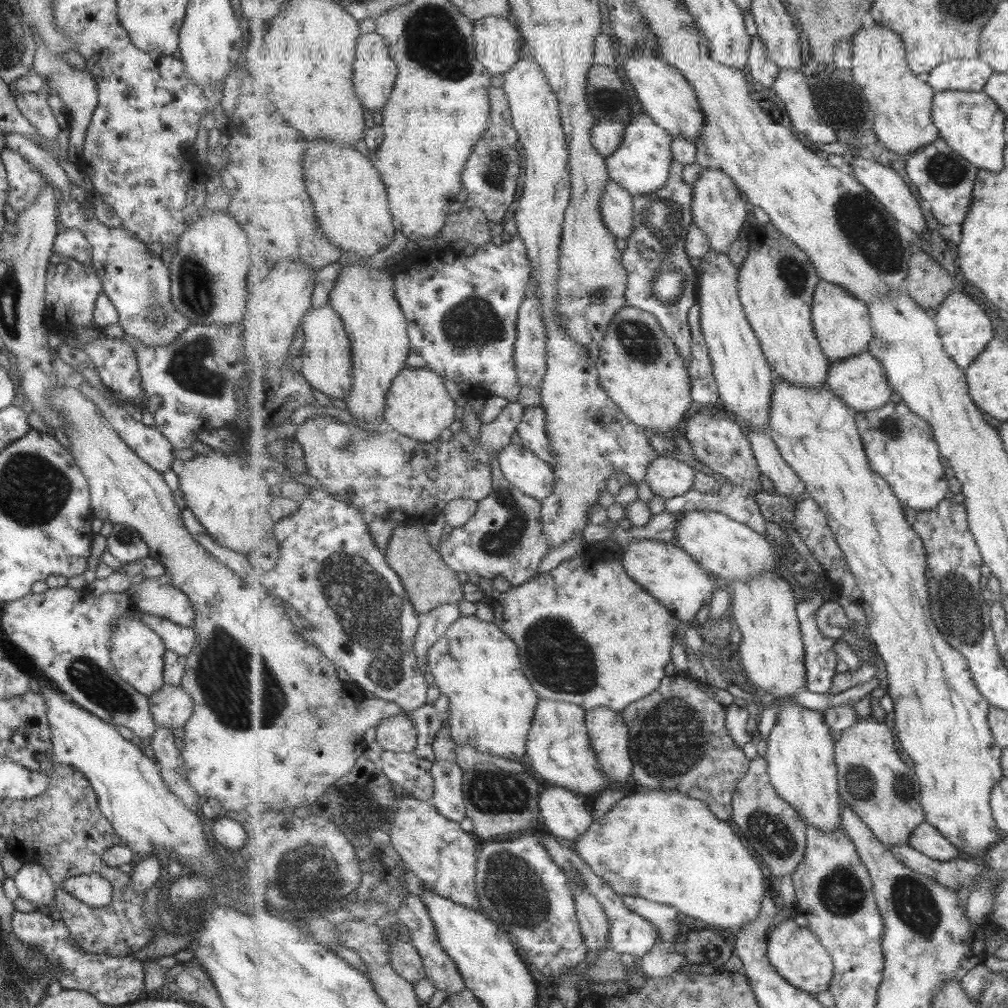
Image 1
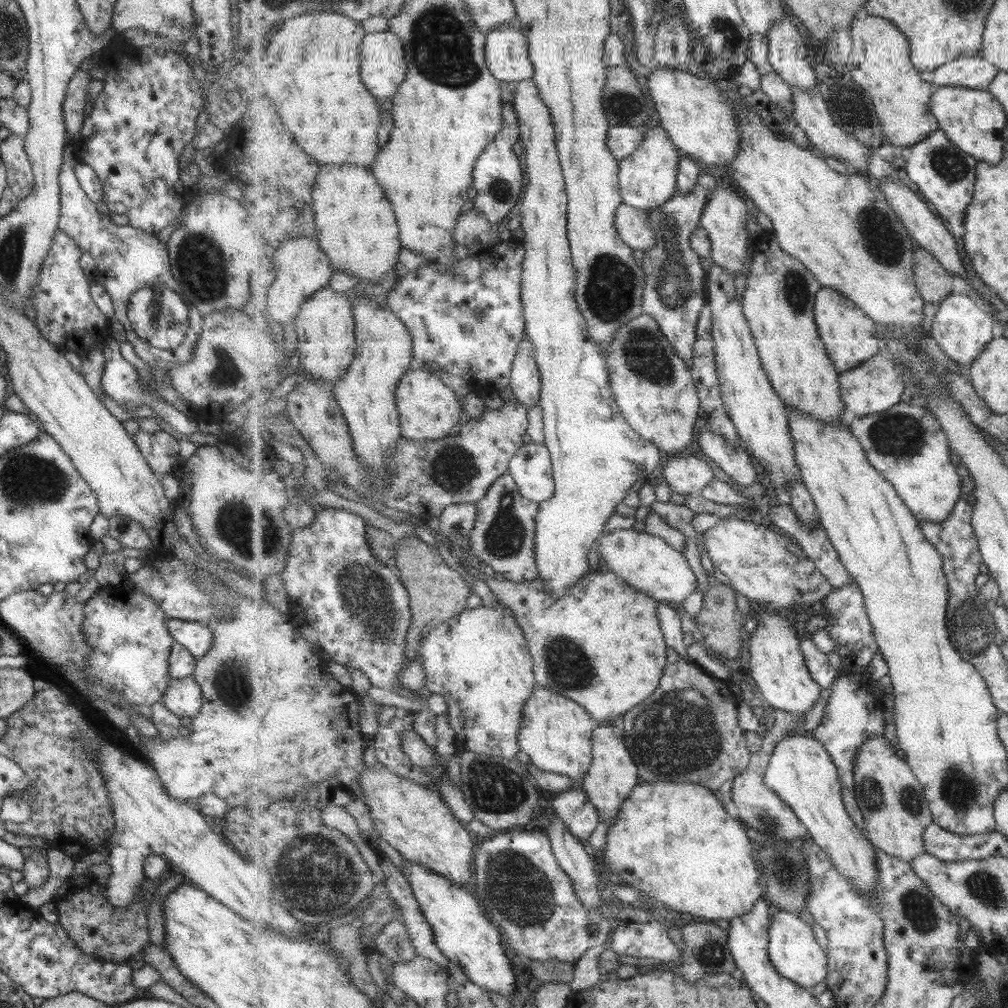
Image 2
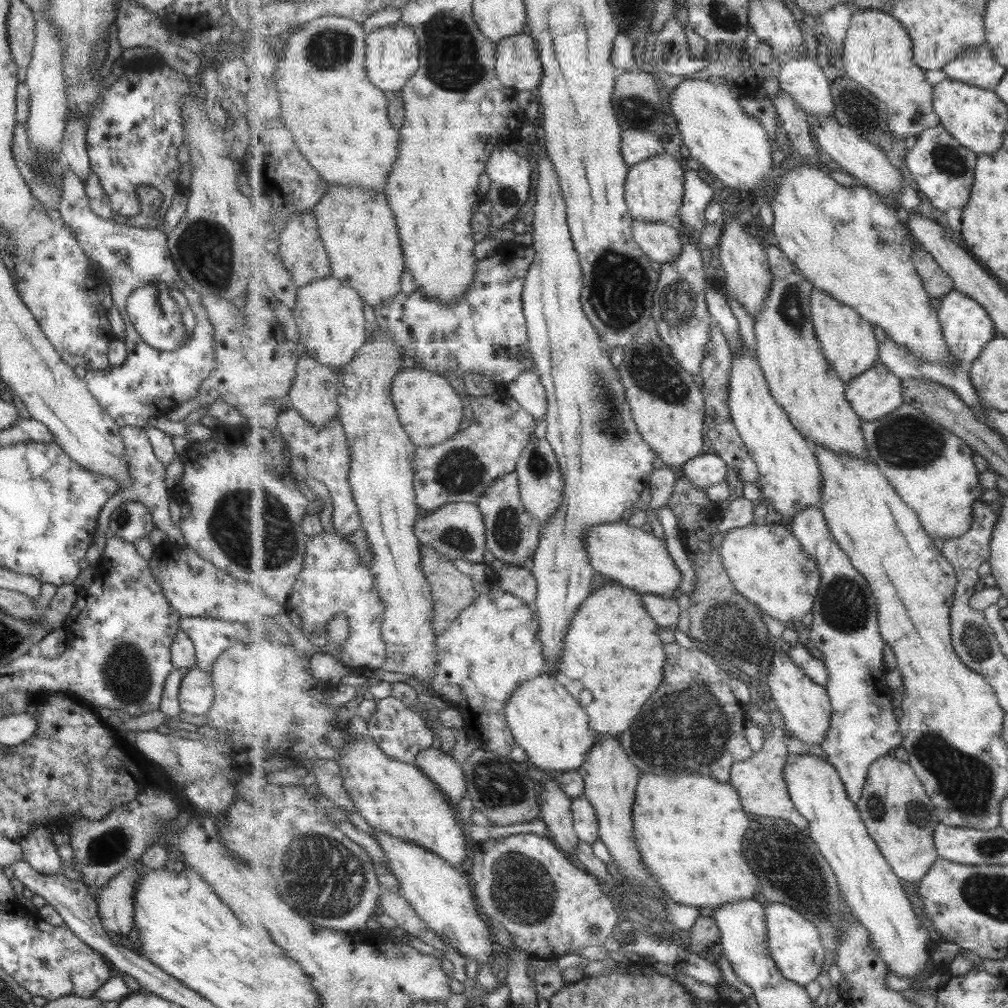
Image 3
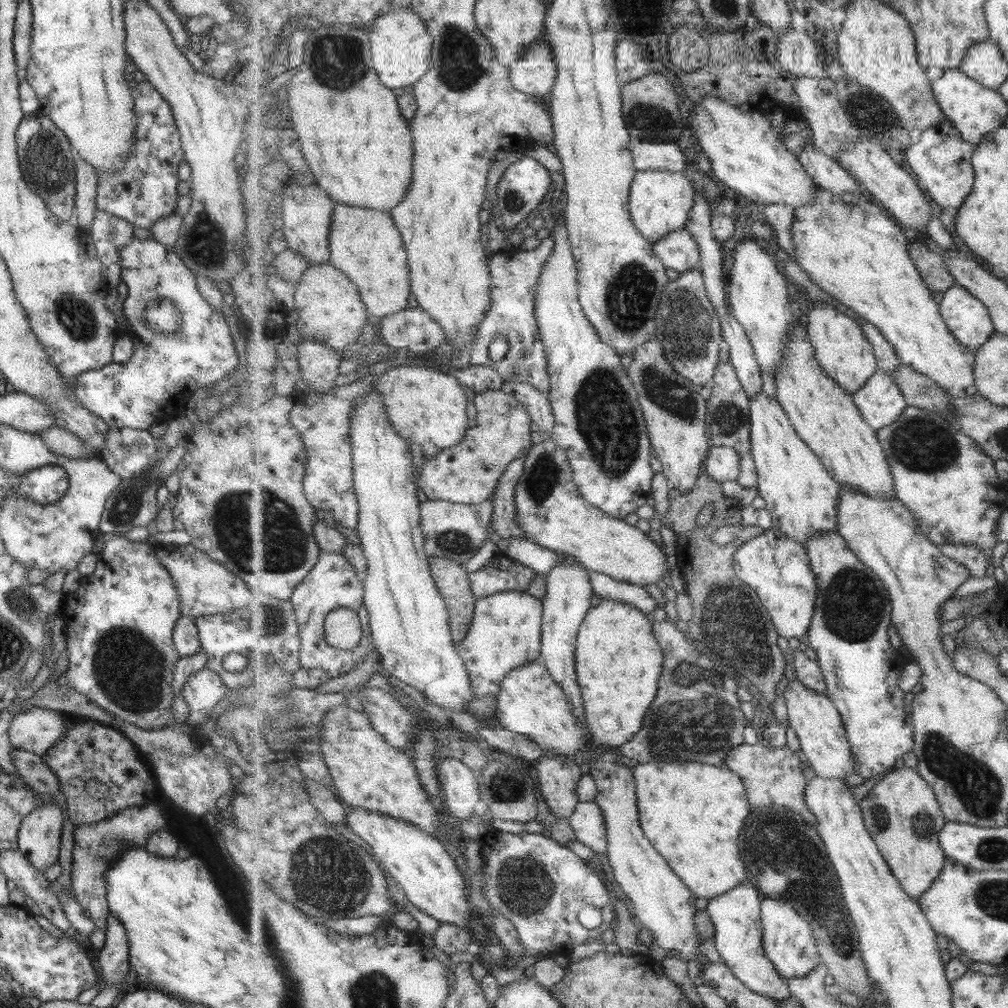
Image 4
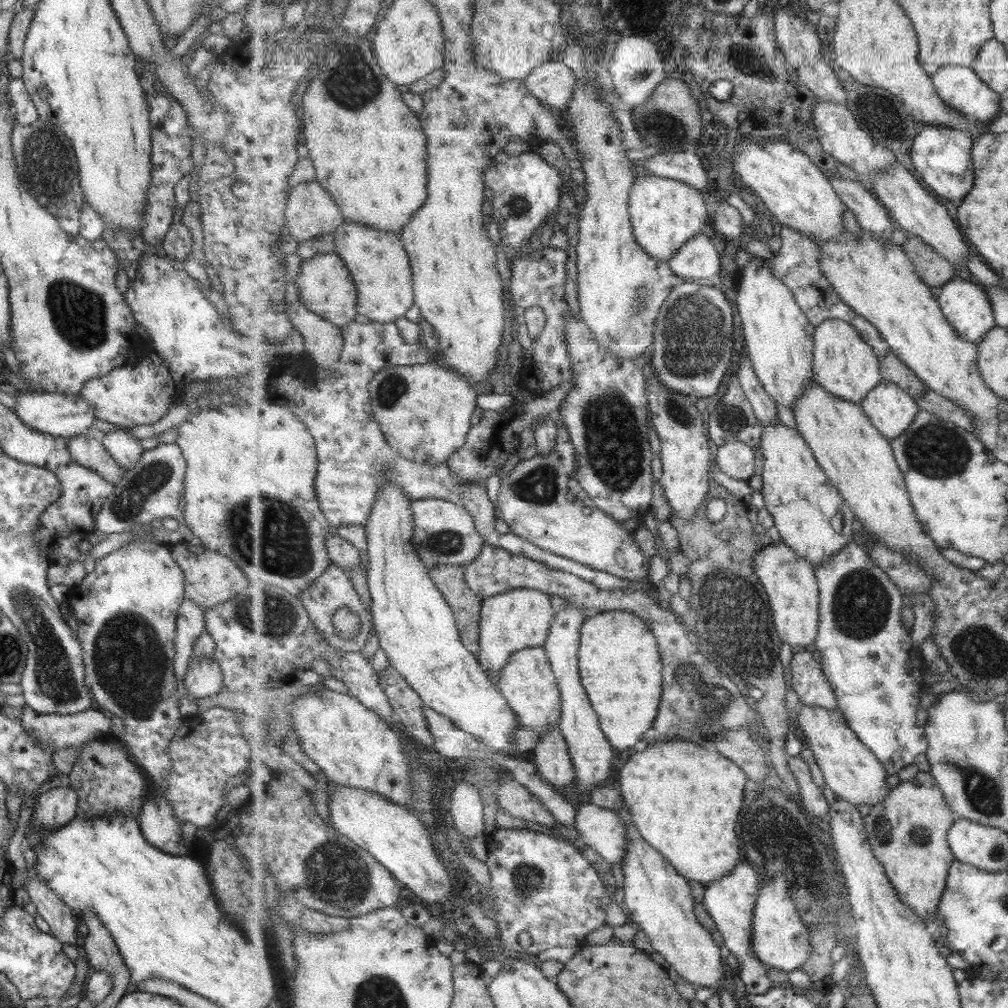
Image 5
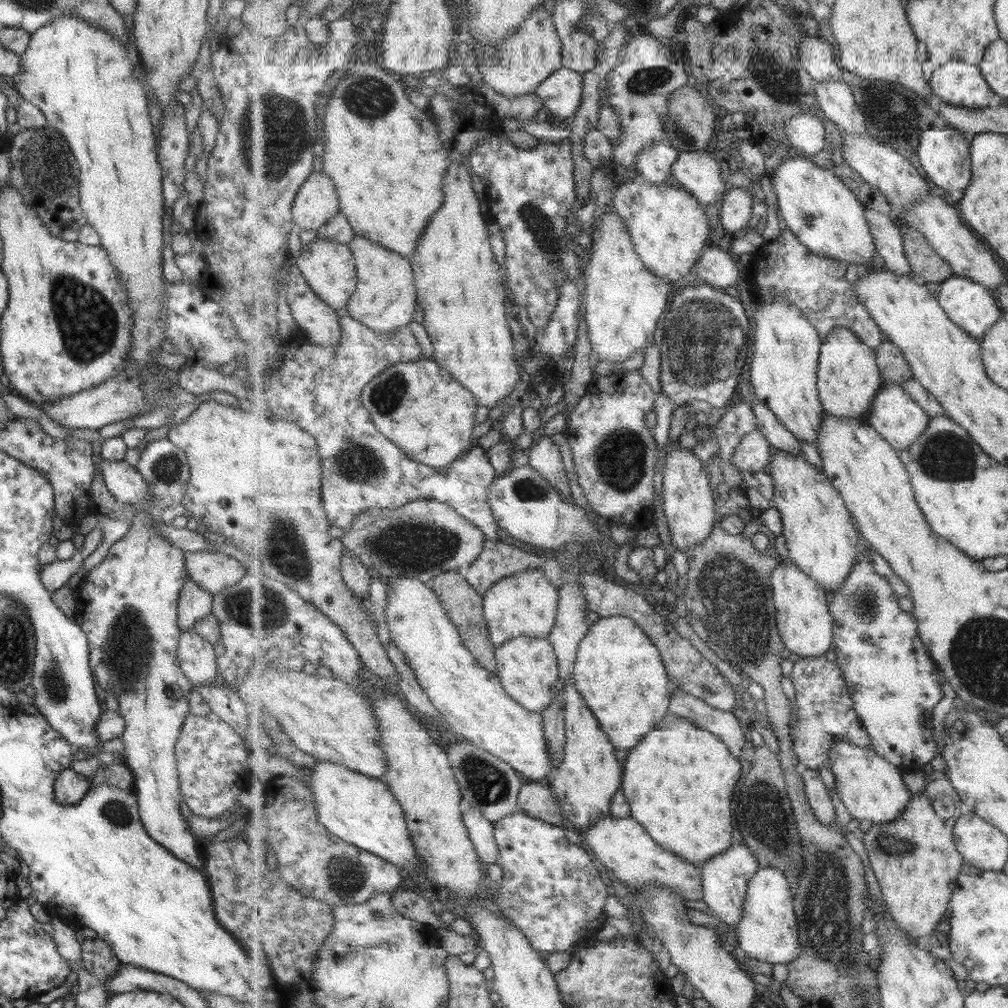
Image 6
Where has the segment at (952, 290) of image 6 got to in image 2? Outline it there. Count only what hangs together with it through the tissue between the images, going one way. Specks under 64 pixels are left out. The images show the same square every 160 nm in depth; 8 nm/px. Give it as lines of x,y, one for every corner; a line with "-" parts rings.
951,292
950,296
940,303
929,336
936,340
945,355
968,369
995,338
993,318
977,306
975,298
971,298
967,294

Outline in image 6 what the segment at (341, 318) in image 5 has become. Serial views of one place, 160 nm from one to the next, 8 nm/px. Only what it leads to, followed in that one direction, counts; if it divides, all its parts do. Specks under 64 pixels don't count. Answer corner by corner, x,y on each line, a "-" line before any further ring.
315,238
304,246
296,264
309,286
331,307
344,313
358,286
358,269
351,247
328,238

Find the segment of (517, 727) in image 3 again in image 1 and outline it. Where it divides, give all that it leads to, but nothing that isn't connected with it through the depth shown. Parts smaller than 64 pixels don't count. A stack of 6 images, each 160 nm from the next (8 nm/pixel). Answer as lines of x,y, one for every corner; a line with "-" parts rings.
540,698
528,735
526,754
530,758
529,766
541,780
545,780
545,784
549,782
549,786
559,786
577,794
587,794
594,800
611,787
592,745
586,725
586,712
585,708
574,702

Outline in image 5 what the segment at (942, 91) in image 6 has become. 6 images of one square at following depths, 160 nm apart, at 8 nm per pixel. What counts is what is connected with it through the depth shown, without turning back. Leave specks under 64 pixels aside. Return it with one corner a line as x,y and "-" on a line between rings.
943,66
932,78
945,103
979,122
992,122
1001,112
1001,96
972,67

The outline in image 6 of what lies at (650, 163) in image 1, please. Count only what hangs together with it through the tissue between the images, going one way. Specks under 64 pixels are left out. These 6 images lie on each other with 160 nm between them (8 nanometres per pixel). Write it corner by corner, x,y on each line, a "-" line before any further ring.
639,179
614,183
611,191
611,208
624,218
643,262
655,274
671,283
692,272
707,247
705,242
710,232
709,220
702,202
685,188
658,185

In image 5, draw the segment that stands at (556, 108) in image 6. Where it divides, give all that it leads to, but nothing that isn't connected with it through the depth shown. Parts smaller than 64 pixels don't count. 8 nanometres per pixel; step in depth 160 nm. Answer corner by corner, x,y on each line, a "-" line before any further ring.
553,60
533,69
523,83
539,101
565,110
575,96
578,77
562,60

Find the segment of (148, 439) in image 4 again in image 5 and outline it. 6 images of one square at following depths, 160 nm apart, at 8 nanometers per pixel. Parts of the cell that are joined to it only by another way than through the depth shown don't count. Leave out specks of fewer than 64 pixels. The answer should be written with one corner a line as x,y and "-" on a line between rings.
123,429
105,433
100,443
107,454
125,471
137,464
143,451
139,439

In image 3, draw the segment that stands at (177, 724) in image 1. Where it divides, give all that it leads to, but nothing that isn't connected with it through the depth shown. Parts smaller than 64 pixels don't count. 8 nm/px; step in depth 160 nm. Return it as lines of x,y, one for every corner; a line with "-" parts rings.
195,666
181,677
178,686
180,710
193,716
204,715
211,706
214,692
208,673

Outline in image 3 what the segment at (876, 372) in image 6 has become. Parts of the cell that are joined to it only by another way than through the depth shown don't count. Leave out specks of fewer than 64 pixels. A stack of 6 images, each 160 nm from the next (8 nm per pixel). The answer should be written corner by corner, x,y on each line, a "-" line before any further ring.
814,288
811,293
811,314
826,357
846,383
867,372
880,360
880,342
873,333
873,323
859,315
851,306
847,306
847,303
833,298
827,291

